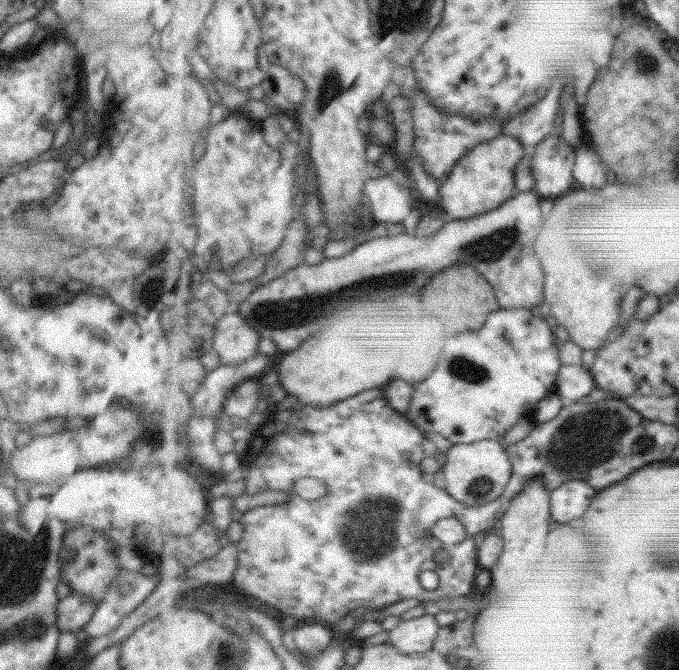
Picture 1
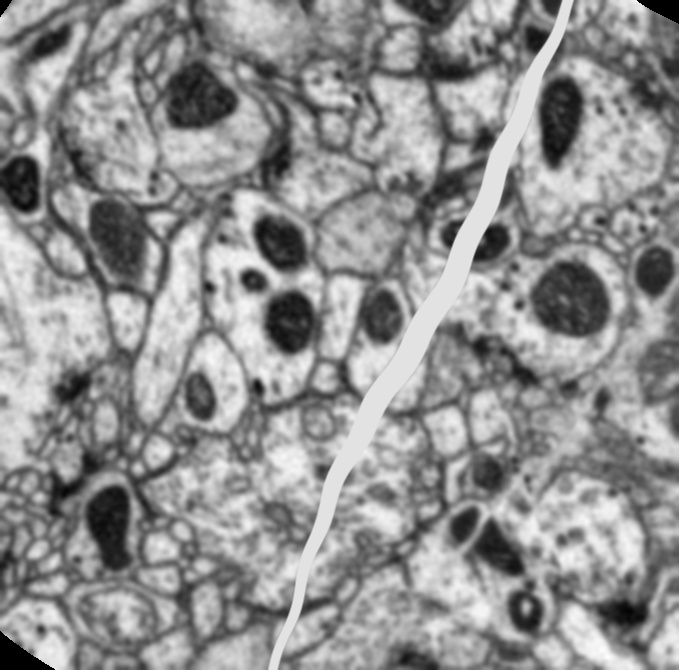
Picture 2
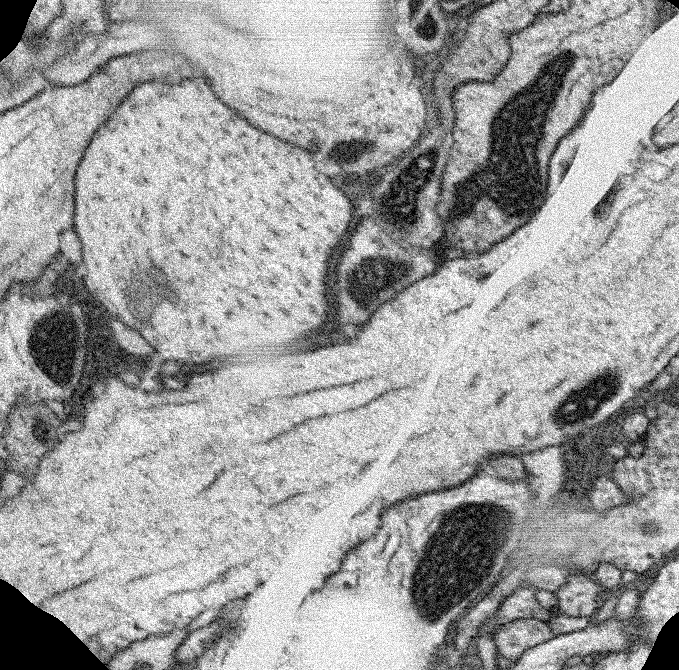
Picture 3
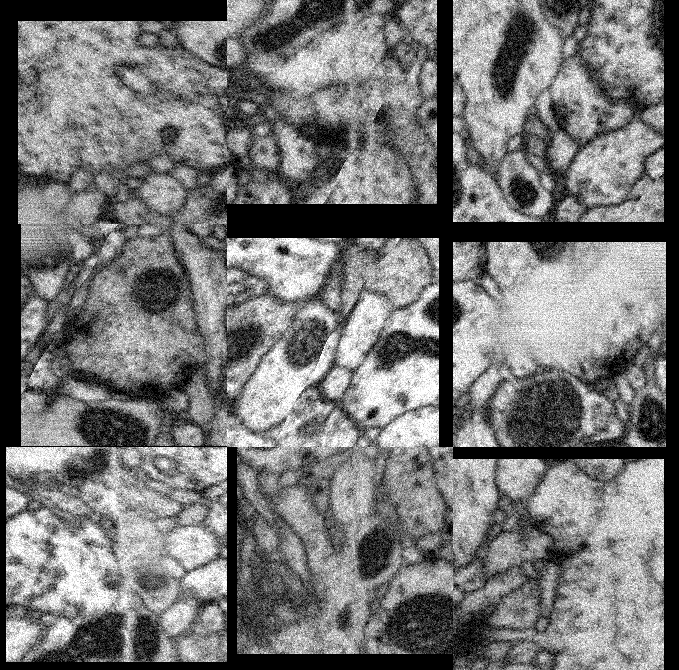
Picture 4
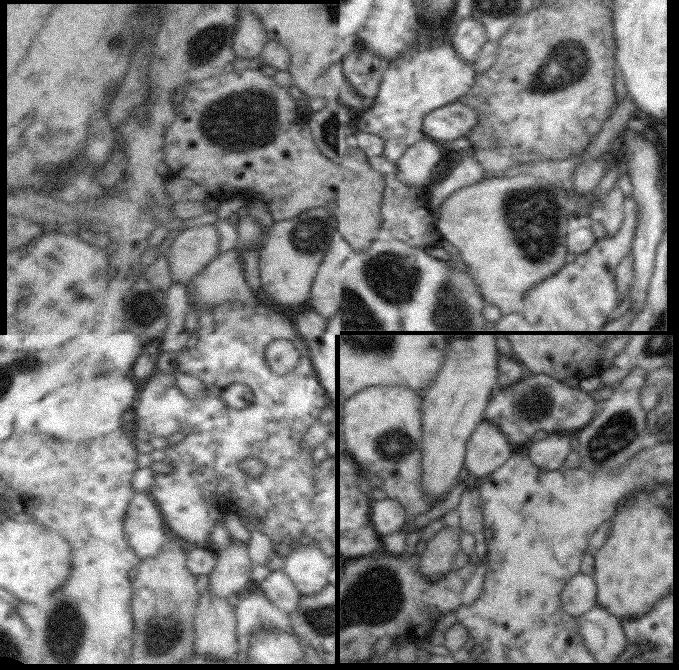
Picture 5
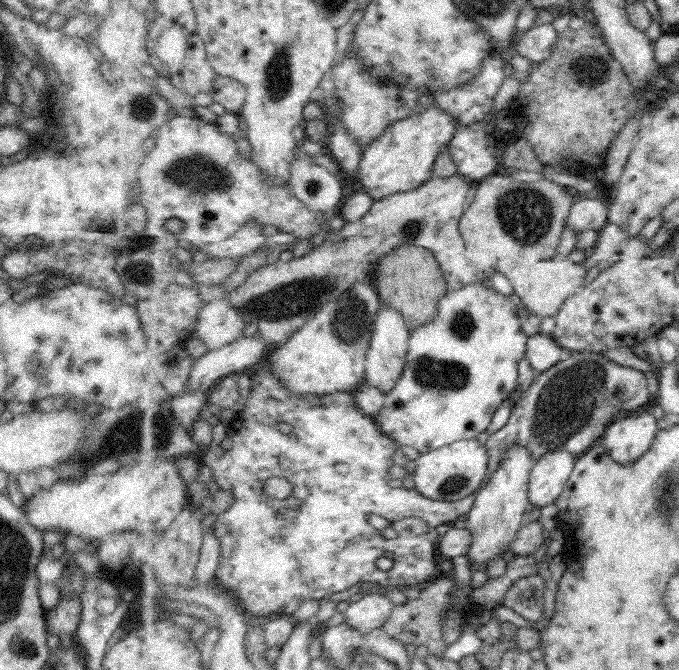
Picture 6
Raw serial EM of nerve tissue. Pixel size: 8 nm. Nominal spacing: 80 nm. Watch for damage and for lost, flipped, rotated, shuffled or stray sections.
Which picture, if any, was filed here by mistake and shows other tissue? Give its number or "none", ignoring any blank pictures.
3

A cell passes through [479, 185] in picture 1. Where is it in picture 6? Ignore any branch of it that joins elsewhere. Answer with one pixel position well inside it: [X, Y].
[403, 158]

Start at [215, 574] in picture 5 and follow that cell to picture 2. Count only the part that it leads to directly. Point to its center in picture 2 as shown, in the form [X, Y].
[204, 604]

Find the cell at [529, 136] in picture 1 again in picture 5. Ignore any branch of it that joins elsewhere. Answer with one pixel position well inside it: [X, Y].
[469, 36]

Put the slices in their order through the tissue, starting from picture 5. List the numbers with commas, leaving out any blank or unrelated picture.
5, 2, 4, 6, 1

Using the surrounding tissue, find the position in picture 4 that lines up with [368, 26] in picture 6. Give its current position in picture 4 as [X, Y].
[585, 51]

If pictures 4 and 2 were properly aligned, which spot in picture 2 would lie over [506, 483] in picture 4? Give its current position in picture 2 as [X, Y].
[128, 347]

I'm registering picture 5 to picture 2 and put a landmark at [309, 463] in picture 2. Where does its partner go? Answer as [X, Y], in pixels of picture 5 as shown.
[263, 400]

